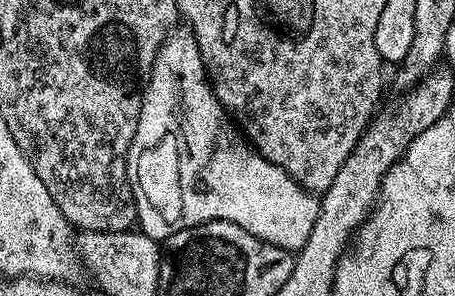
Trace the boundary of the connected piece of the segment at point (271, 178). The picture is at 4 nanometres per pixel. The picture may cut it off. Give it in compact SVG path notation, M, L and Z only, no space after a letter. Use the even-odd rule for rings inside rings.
M176 30L168 35L165 42L159 47L155 64L151 70L151 77L148 79L147 86L143 92L143 104L141 105L141 117L137 121L137 133L133 133L133 141L127 150L127 176L131 182L131 192L135 198L135 217L138 230L142 231L144 235L148 235L150 239L165 241L169 236L181 229L189 229L202 223L212 223L218 219L224 219L233 225L241 225L241 229L253 233L259 239L264 239L266 243L271 243L275 247L280 247L292 253L298 253L305 245L305 241L309 241L309 232L313 230L313 221L317 221L319 199L312 192L304 189L300 183L293 181L293 177L289 177L289 173L285 173L283 169L273 165L260 151L256 151L247 142L238 126L233 122L227 108L220 105L219 98L211 90L207 71L203 68L203 58L199 52L199 46L191 35L190 30L182 30Z

